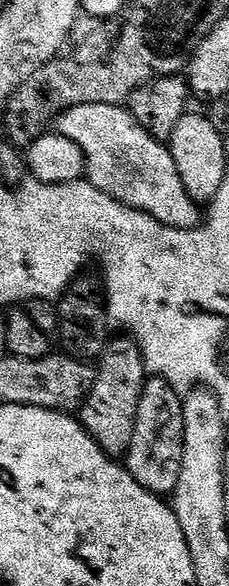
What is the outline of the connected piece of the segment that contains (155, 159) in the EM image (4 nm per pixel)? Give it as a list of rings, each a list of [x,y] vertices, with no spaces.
[[[82,104],[71,106],[54,122],[63,138],[78,144],[84,153],[86,178],[92,185],[125,205],[144,210],[164,225],[194,229],[202,217],[197,199],[188,195],[174,164],[171,149],[154,137],[124,104]]]

